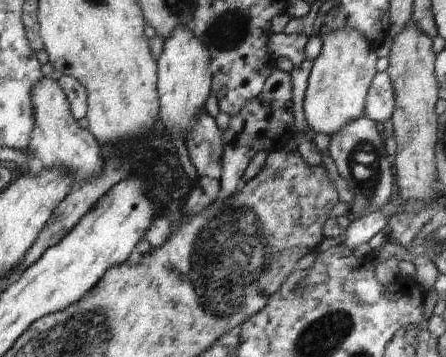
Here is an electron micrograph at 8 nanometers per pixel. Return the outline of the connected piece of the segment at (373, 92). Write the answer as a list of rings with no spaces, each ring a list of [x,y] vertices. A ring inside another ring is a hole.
[[[375,72],[367,91],[362,115],[374,121],[380,128],[385,119],[391,117],[394,108],[394,93],[387,72]]]

